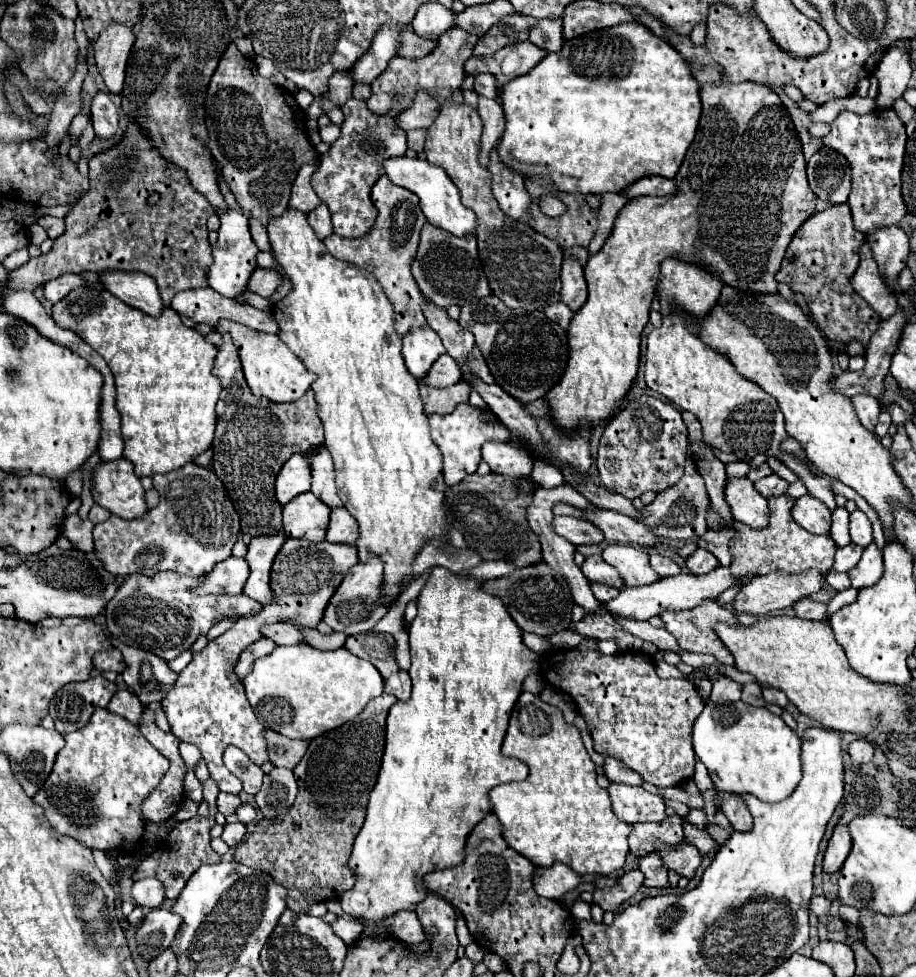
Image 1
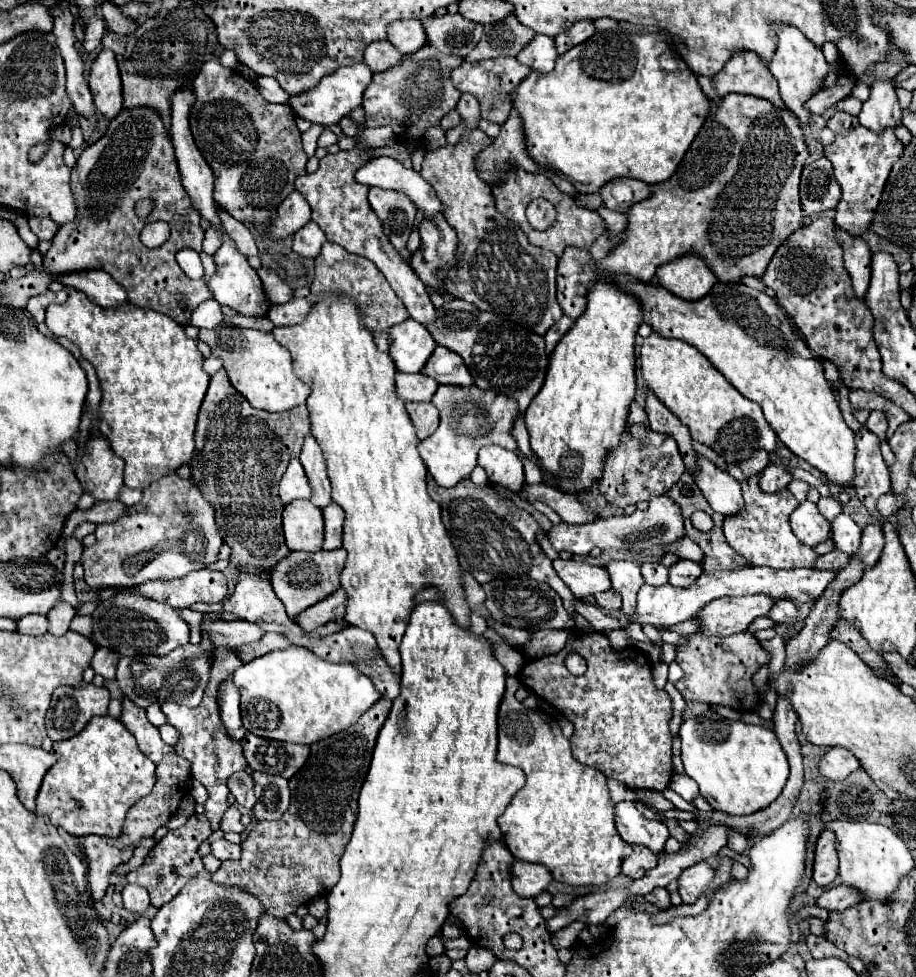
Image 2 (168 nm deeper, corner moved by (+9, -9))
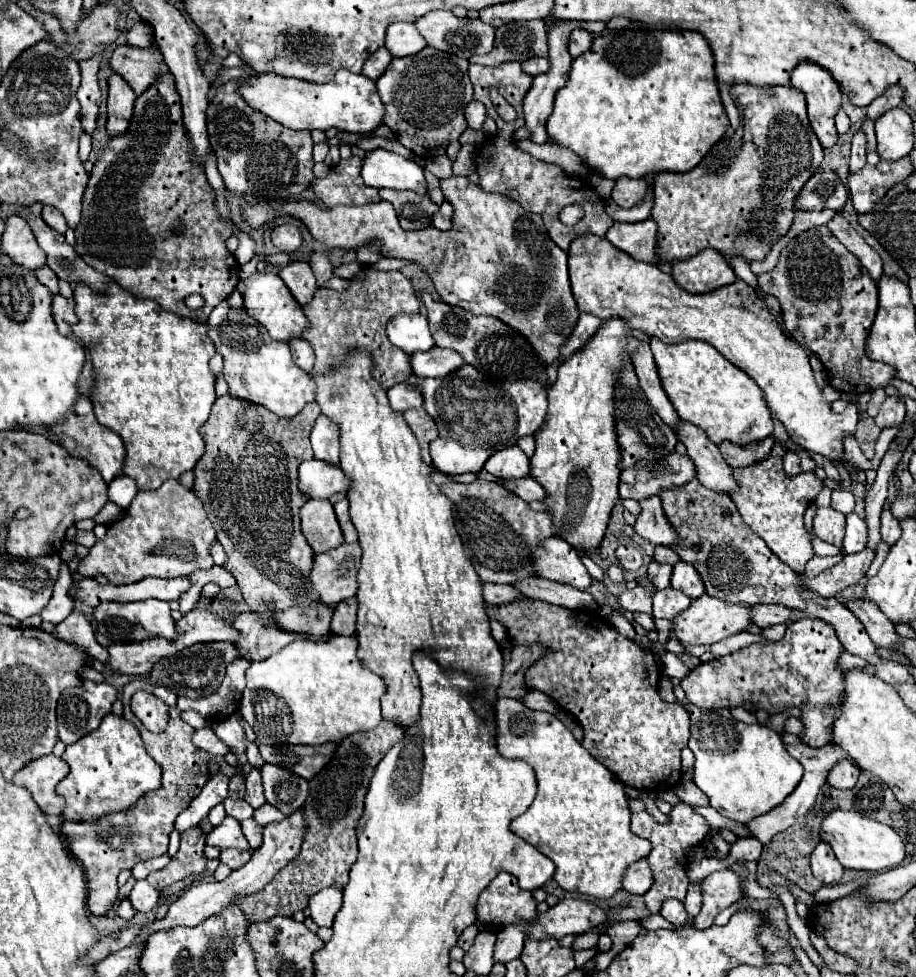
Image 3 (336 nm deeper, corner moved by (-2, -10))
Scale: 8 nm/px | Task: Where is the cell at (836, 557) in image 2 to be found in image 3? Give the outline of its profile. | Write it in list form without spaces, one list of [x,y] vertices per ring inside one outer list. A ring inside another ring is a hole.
[[[842,554],[838,556],[832,556],[832,558],[820,558],[820,556],[814,556],[808,564],[806,564],[806,570],[804,570],[804,576],[806,578],[814,578],[816,574],[820,574],[822,570],[826,568],[832,568],[834,564],[838,564],[842,560]]]

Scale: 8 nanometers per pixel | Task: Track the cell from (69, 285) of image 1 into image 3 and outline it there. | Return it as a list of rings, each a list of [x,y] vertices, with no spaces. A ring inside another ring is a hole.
[[[54,296],[52,302],[52,312],[54,312],[54,322],[60,330],[60,334],[64,336],[72,336],[70,326],[78,322],[78,316],[74,314],[74,300],[72,298],[64,298],[64,296]]]

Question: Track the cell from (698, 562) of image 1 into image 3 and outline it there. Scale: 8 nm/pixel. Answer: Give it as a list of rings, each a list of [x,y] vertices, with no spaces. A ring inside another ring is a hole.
[[[686,562],[674,564],[670,586],[674,590],[680,590],[680,592],[688,594],[690,598],[700,598],[704,594],[704,584],[700,580],[700,574],[694,570],[694,566],[690,566]]]

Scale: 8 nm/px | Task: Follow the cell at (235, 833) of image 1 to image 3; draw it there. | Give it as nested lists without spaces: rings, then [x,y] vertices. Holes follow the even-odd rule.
[[[228,848],[228,850],[222,850],[222,854],[220,854],[220,862],[226,864],[226,866],[230,866],[232,870],[242,868],[248,860],[250,860],[250,852],[248,852],[248,850]]]

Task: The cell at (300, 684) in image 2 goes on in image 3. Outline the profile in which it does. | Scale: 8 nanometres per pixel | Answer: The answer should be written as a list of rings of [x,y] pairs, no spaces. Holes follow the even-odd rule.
[[[332,634],[328,642],[314,640],[296,640],[286,644],[280,652],[270,656],[264,662],[254,662],[246,670],[246,688],[240,700],[240,714],[256,732],[260,744],[324,744],[340,742],[346,736],[356,732],[372,730],[380,724],[380,698],[384,694],[384,682],[362,668],[356,658],[356,636],[338,636]]]

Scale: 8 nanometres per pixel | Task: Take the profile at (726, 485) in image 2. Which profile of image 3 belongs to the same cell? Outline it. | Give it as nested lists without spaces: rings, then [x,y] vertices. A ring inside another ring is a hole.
[[[680,420],[678,428],[676,428],[676,436],[686,446],[688,456],[696,464],[698,480],[706,488],[724,492],[724,494],[736,492],[738,484],[732,478],[732,468],[724,462],[718,446],[712,444],[698,426],[692,426],[692,424]]]

